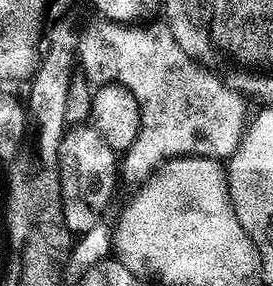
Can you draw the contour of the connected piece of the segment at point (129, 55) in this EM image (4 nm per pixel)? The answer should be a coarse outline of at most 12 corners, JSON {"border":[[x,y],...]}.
{"border":[[96,19],[93,86],[125,85],[140,130],[122,173],[231,158],[246,127],[167,24]]}

